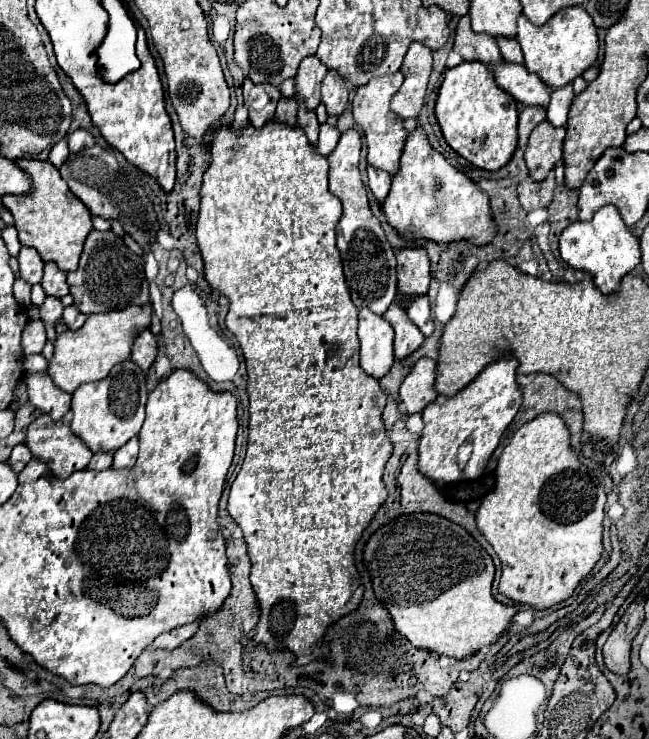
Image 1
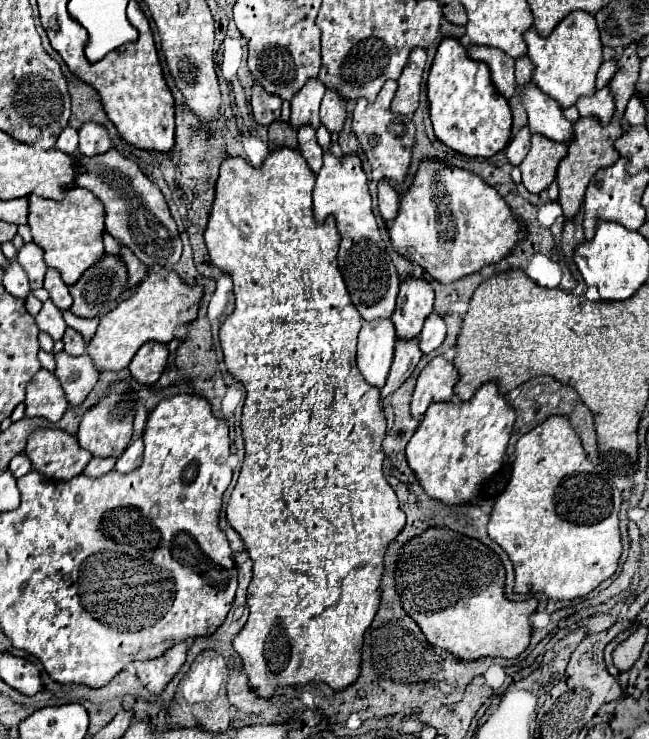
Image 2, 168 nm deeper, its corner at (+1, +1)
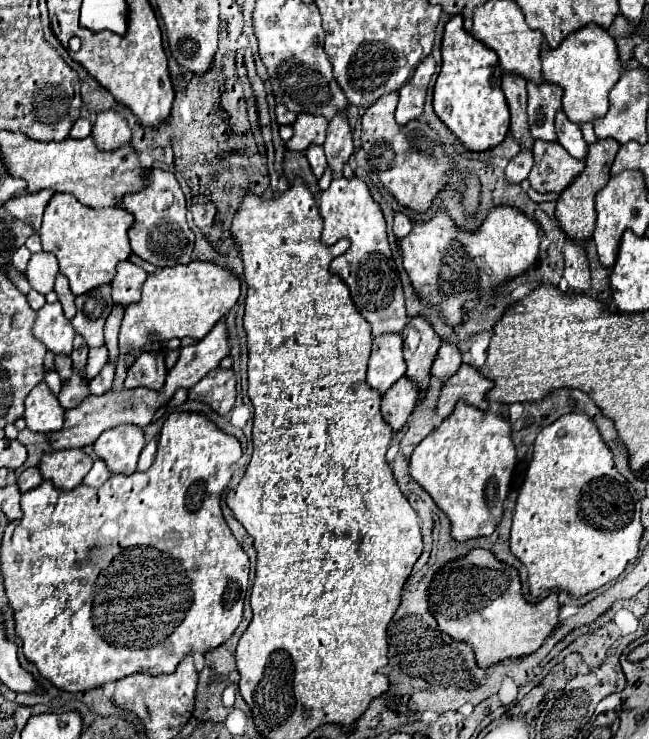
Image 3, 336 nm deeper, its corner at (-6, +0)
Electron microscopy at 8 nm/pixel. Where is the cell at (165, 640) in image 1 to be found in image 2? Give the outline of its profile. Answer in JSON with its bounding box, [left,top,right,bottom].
[132,640,188,694]

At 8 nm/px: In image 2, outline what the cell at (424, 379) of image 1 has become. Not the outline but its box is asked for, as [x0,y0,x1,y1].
[410,356,458,420]

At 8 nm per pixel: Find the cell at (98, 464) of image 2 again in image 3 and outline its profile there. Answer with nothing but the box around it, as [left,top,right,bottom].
[83,459,111,487]

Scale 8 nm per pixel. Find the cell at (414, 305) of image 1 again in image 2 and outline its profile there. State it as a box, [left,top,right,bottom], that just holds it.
[420,314,446,354]

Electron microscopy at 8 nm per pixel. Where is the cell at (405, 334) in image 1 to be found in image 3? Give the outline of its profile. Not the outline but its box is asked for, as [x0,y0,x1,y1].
[381,377,417,433]

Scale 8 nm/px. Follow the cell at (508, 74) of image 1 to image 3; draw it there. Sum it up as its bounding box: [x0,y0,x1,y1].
[555,113,587,161]

